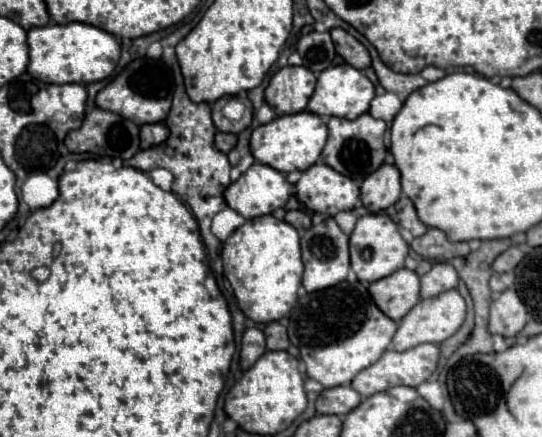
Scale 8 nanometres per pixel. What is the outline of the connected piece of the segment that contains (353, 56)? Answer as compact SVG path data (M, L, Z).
M331 29L329 31L333 43L335 43L335 51L351 65L357 69L367 69L371 65L371 57L367 53L367 49L355 39L351 37L347 31L343 29Z

